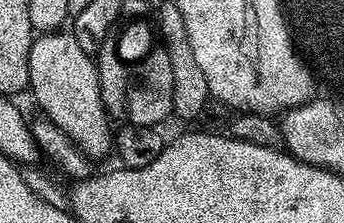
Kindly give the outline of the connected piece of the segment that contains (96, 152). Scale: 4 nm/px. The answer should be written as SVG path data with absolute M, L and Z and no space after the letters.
M56 31L36 36L29 51L29 93L44 109L49 120L86 157L98 159L113 149L112 118L103 108L99 66L83 50L84 42L74 32Z

